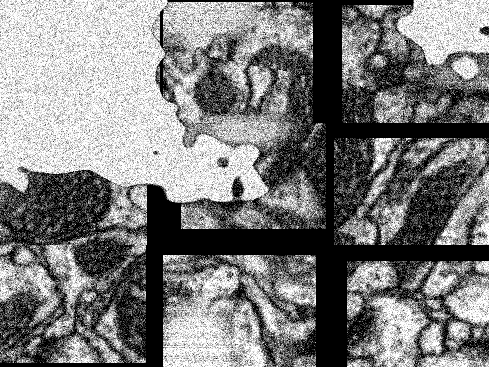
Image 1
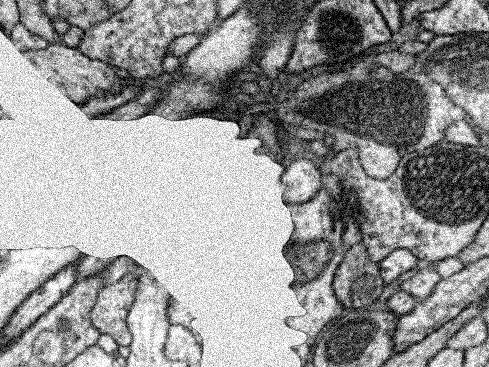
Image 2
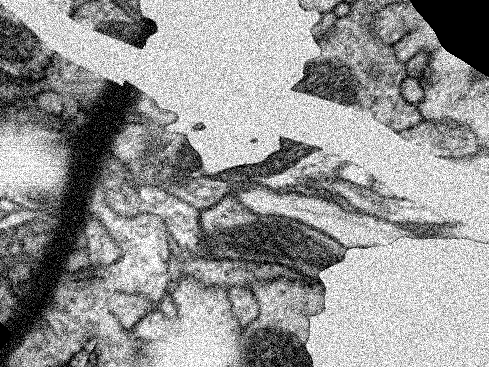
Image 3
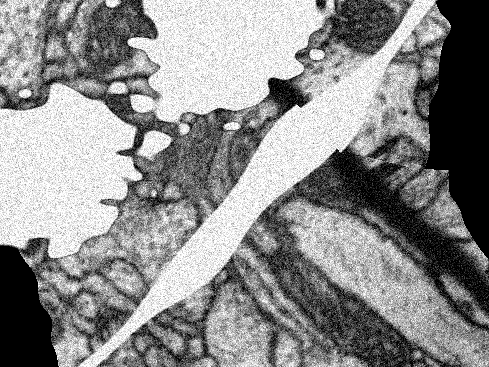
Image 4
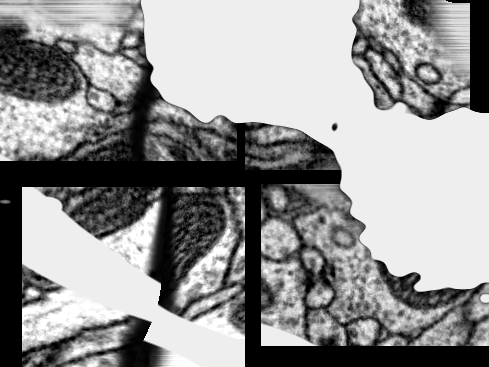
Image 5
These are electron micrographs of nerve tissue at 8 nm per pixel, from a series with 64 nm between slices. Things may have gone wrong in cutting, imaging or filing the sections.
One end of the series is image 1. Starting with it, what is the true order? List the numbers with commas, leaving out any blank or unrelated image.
1, 3, 5, 4, 2

